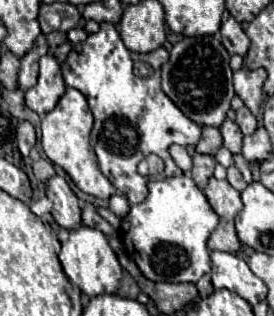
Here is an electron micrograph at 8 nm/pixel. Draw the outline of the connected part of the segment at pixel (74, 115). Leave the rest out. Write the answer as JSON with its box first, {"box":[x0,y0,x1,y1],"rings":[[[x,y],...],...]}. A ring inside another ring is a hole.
{"box":[42,88,116,200],"rings":[[[66,88],[64,96],[58,100],[56,108],[50,110],[42,118],[42,148],[44,154],[52,164],[58,164],[70,178],[72,182],[86,194],[92,194],[100,200],[110,200],[112,194],[116,194],[116,188],[112,182],[100,172],[98,160],[94,154],[94,148],[90,146],[90,130],[92,130],[92,112],[86,104],[86,98],[74,90]]]}

